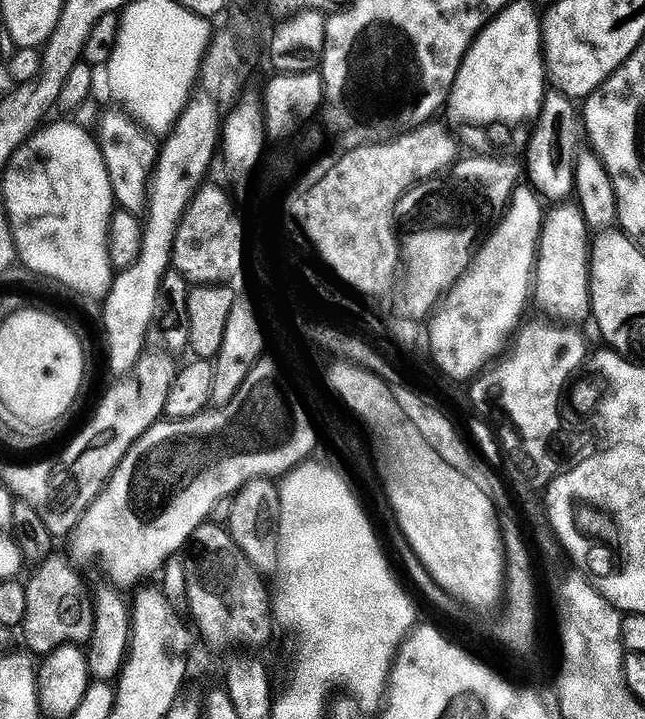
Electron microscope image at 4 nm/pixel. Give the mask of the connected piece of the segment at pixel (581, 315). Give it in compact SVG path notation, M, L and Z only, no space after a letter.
M560 202L553 208L556 209L549 216L543 217L543 228L538 233L534 294L550 310L553 321L579 324L589 319L592 310L590 229L575 203Z

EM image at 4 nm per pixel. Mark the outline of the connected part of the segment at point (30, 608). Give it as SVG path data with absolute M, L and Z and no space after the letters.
M49 556L35 569L36 574L26 580L26 618L22 633L28 643L27 651L37 652L40 658L59 648L87 645L96 628L94 604L92 608L92 600L80 582L80 574L61 556Z

